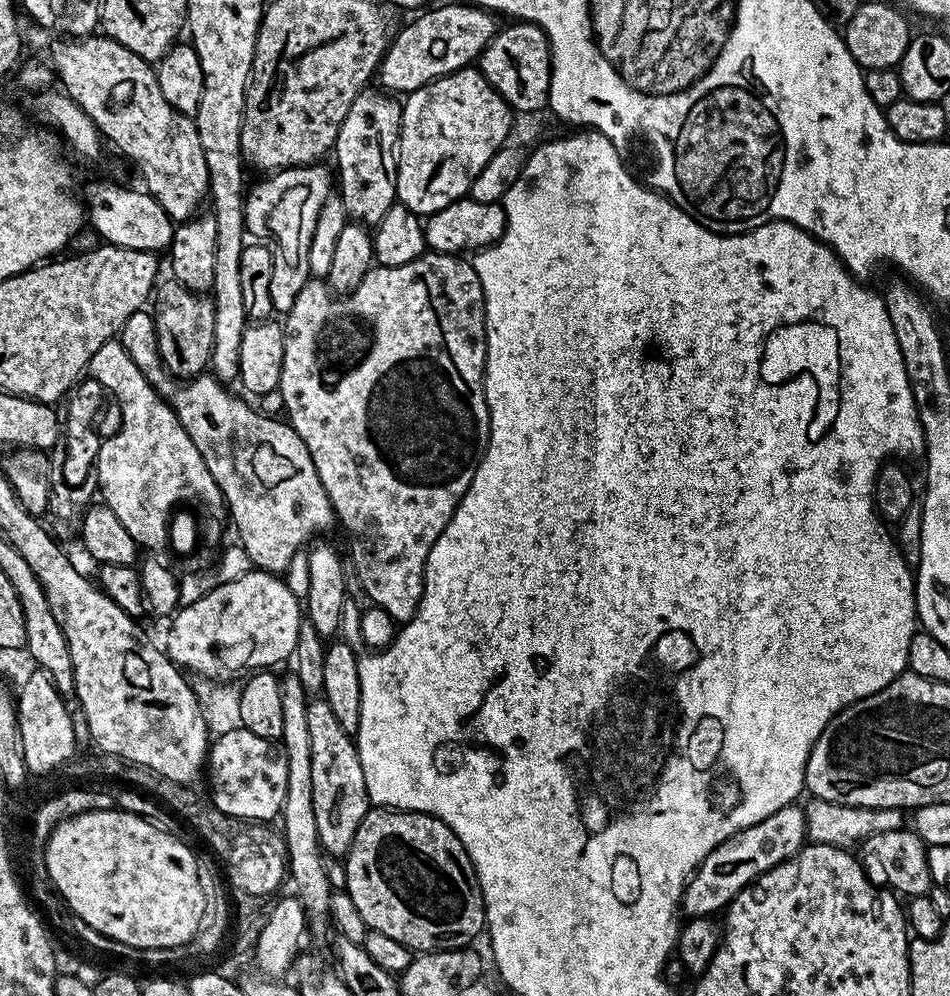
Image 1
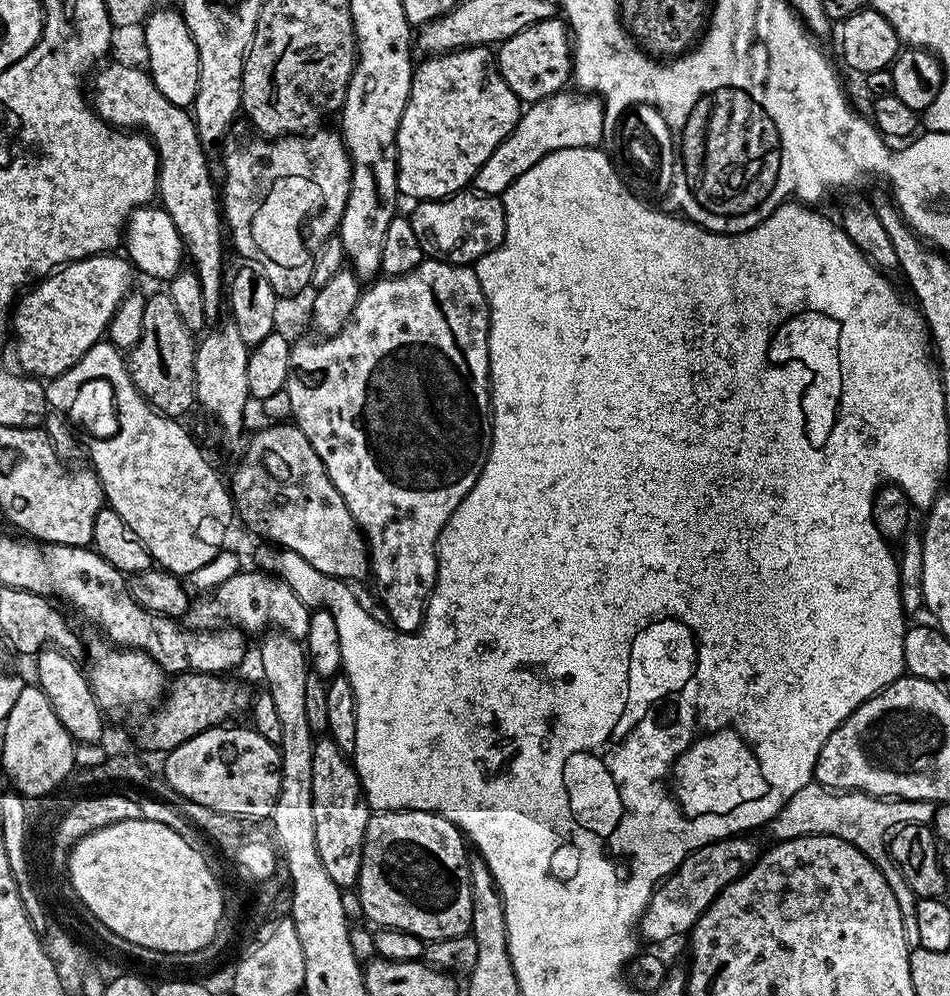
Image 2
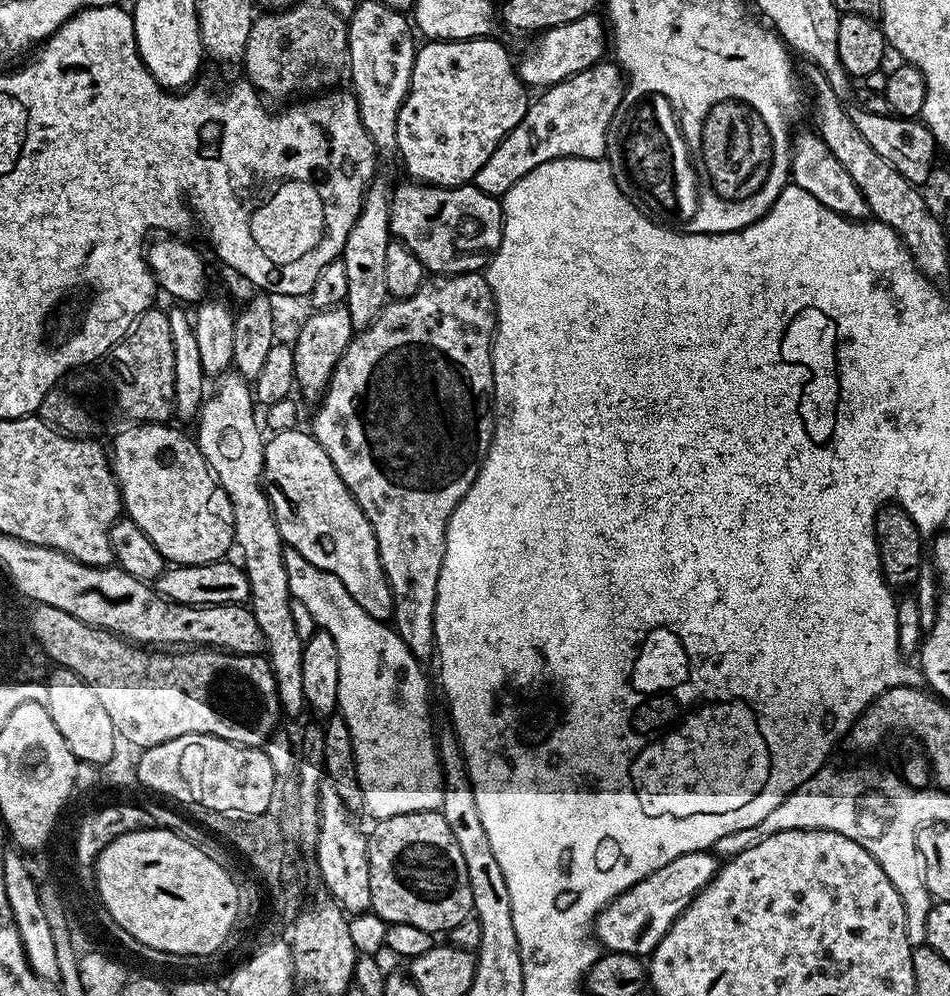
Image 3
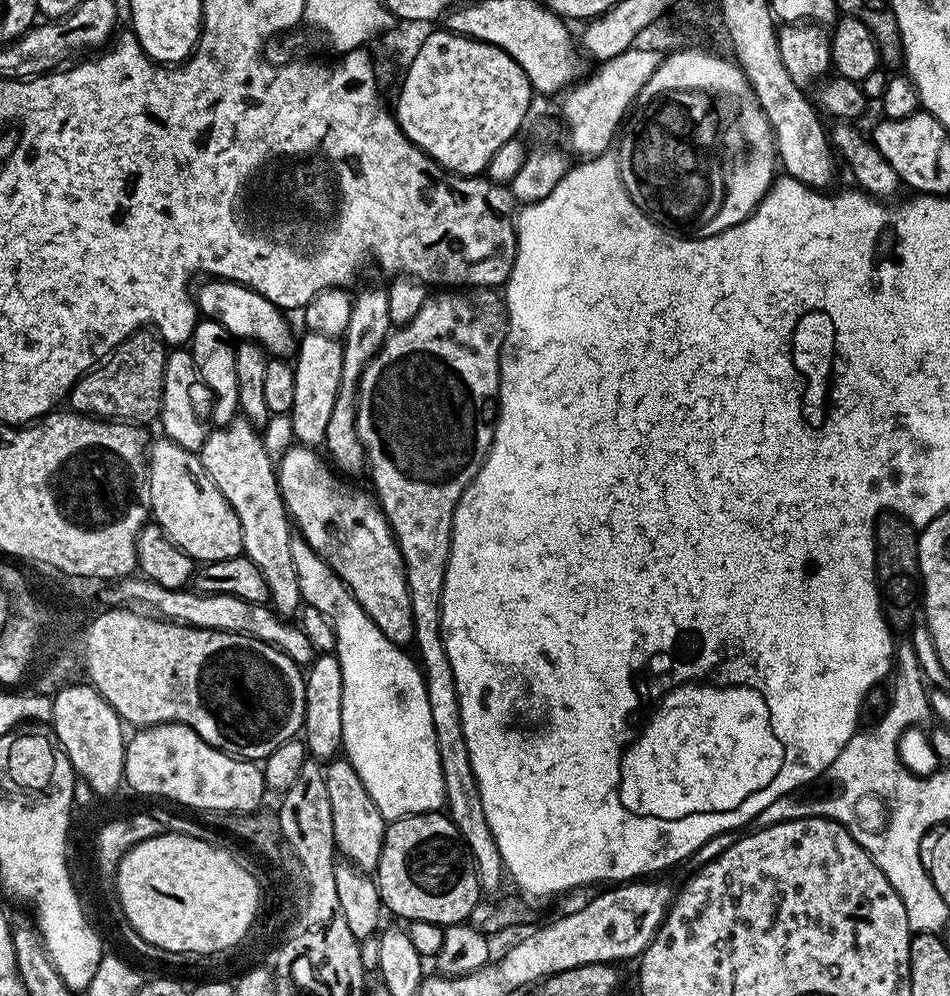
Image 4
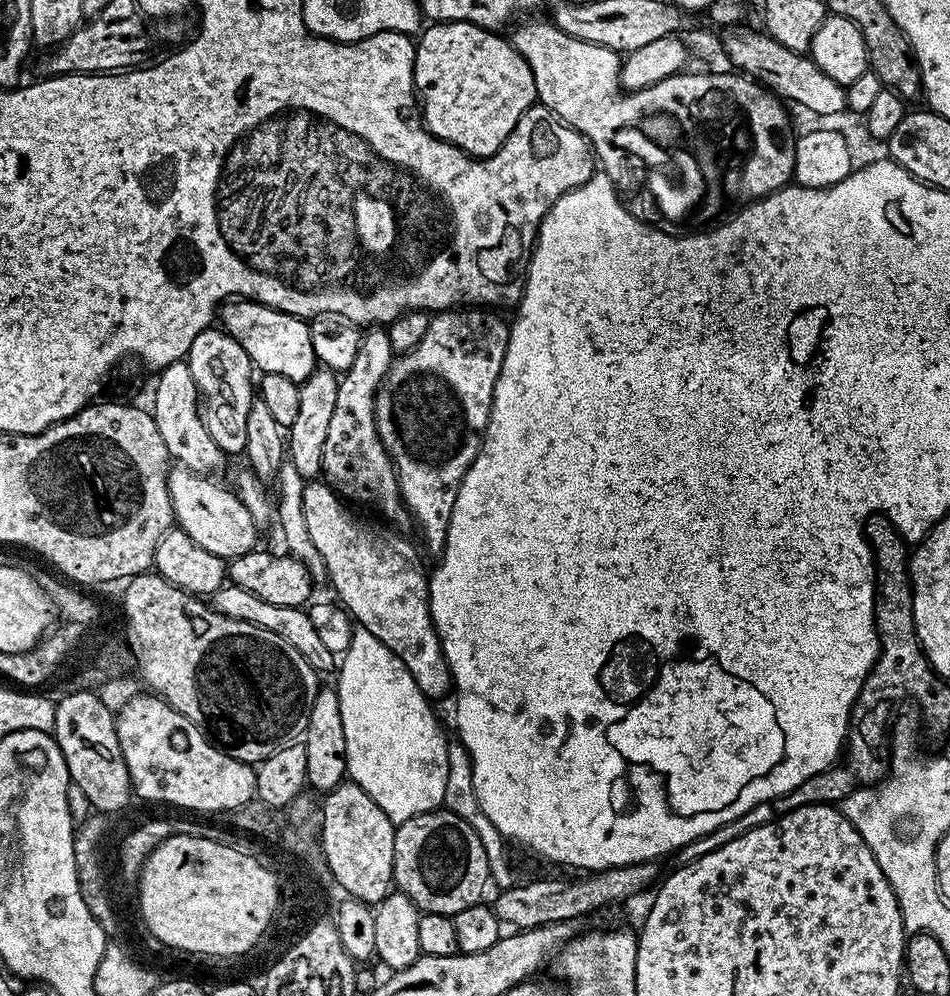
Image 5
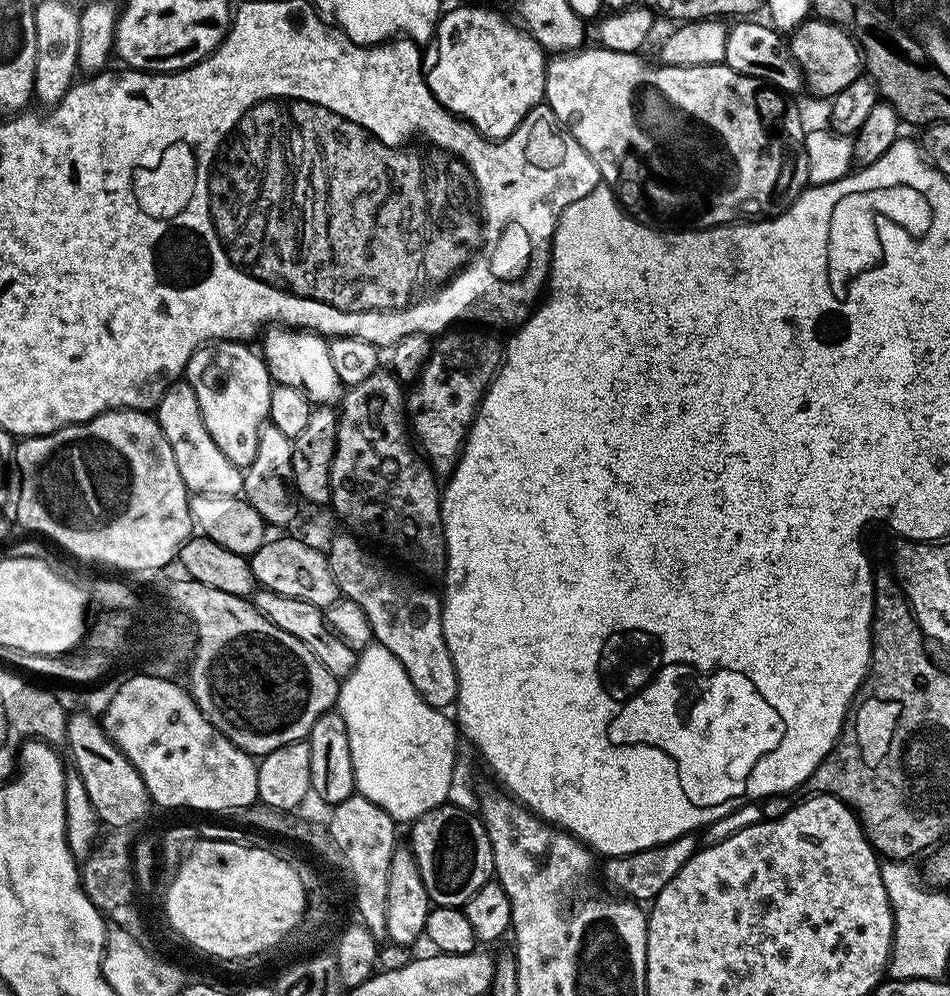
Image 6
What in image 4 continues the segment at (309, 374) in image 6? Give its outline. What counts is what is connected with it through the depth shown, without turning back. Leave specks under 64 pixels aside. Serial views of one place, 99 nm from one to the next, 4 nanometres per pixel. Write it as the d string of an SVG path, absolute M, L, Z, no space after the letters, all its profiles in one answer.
M208 278L200 289L195 289L194 299L199 315L218 321L237 341L255 341L265 353L284 358L293 351L294 336L285 313L274 302L270 302L254 289L233 280Z

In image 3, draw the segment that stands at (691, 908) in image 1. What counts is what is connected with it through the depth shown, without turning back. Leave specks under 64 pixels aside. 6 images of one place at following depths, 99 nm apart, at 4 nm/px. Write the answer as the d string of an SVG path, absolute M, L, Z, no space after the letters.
M711 851L691 852L666 862L662 870L654 870L642 882L618 894L594 918L594 936L609 952L625 952L641 958L651 957L662 942L666 930L694 902L696 895L708 886L720 869L721 861Z

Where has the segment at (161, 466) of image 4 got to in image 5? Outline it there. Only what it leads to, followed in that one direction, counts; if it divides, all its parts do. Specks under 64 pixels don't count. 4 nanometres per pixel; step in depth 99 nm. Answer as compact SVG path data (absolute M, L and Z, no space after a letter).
M173 467L168 474L168 489L172 499L172 515L175 523L202 550L210 550L210 554L223 556L225 561L231 562L236 556L253 551L257 547L256 532L258 525L246 510L244 503L236 497L231 487L223 488L215 484L215 479L207 475L192 472L188 468Z

